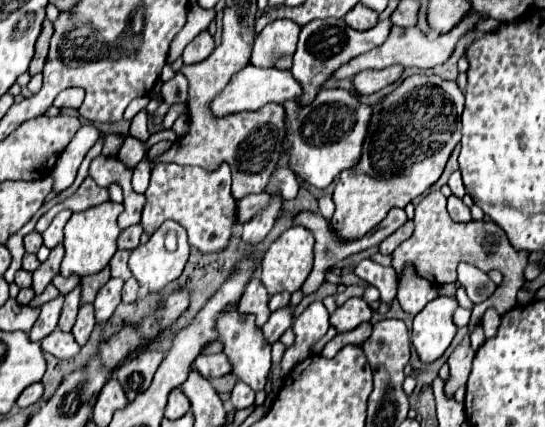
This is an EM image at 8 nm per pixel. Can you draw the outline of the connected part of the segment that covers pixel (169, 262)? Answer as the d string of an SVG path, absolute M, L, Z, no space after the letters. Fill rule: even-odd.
M167 220L145 244L139 244L139 246L131 252L131 256L129 256L129 268L131 268L131 272L133 272L133 278L135 278L141 286L149 288L149 292L161 292L169 282L177 280L177 276L179 276L179 274L183 272L183 268L185 268L187 258L189 258L189 242L187 242L185 228L181 228L181 226L179 226L177 222L173 222L173 220ZM169 232L175 232L175 234L177 234L177 250L173 250L173 252L169 252L169 250L165 248L165 236L167 236Z

